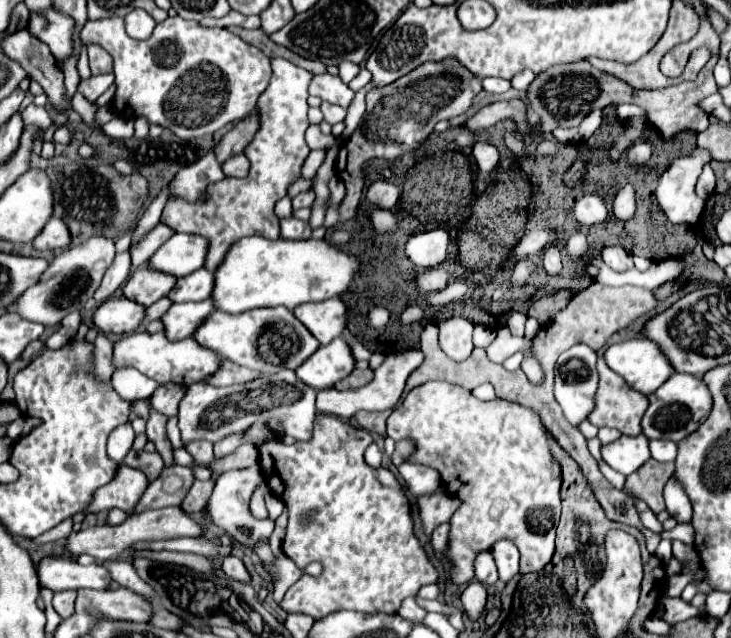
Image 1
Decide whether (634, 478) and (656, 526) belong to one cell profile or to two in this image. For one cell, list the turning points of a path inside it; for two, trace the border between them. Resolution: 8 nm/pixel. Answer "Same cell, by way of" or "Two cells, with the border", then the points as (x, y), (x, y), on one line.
Two cells, with the border (634, 496), (644, 501), (652, 510), (652, 512), (656, 515)

